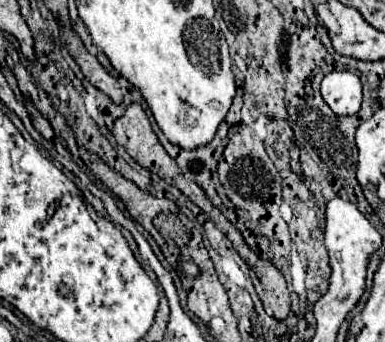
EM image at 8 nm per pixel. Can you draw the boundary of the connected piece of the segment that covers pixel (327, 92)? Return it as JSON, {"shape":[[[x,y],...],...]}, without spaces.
{"shape":[[[333,71],[321,81],[321,95],[337,115],[355,115],[361,109],[363,85],[351,71]]]}

